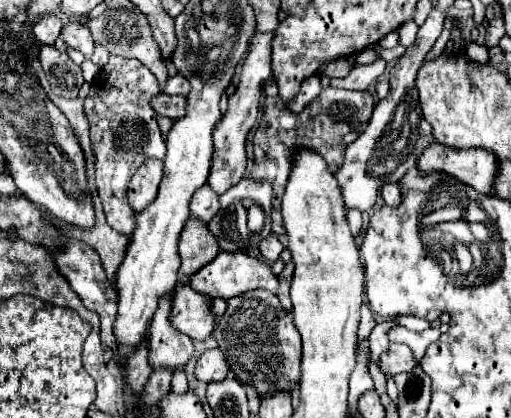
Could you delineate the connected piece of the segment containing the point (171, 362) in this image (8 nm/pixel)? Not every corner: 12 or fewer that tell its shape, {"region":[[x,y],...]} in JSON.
{"region":[[164,295],[148,329],[154,367],[186,365],[192,339],[172,327]]}

